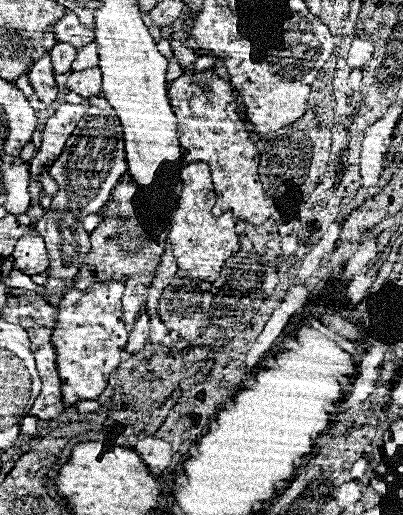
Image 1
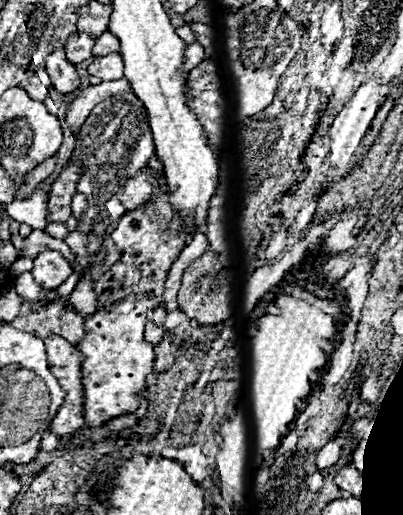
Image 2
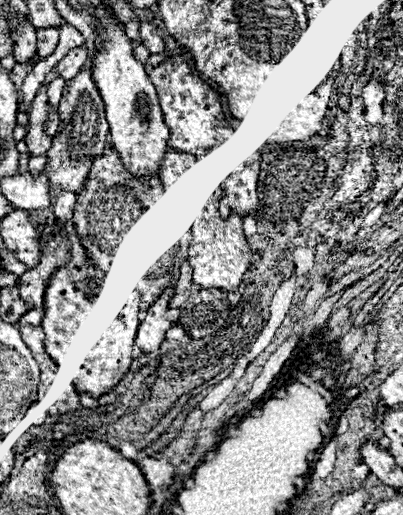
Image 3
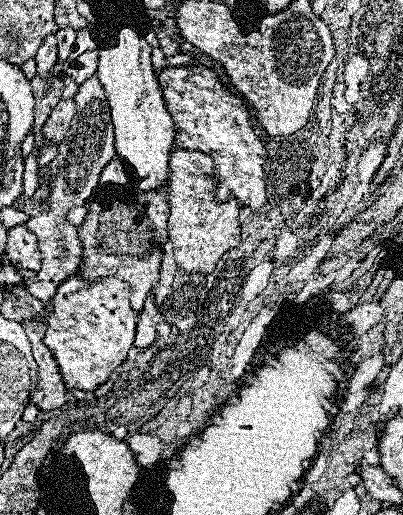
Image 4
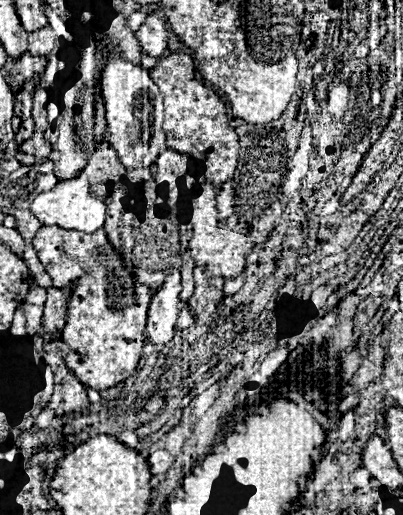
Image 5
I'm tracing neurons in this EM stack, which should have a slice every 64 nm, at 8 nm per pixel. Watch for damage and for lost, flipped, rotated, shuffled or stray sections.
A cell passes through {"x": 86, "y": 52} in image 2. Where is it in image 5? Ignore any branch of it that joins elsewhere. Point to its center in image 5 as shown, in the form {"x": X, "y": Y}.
{"x": 42, "y": 43}

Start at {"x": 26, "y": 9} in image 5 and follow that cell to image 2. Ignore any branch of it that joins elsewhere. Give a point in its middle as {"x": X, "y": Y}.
{"x": 93, "y": 20}

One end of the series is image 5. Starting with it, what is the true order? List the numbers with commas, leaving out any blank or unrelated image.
5, 3, 4, 1, 2

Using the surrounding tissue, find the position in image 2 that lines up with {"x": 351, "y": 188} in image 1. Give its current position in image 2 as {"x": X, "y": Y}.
{"x": 319, "y": 177}

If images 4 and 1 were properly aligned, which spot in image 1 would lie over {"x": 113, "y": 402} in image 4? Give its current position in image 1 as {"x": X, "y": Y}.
{"x": 113, "y": 406}

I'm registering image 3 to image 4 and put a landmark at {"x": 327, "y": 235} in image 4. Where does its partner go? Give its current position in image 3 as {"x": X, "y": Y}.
{"x": 343, "y": 245}

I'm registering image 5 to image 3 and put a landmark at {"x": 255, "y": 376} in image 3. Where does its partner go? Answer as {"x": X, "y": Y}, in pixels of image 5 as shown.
{"x": 252, "y": 369}

